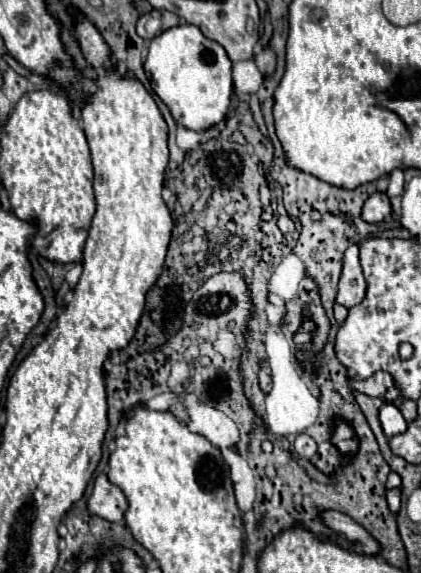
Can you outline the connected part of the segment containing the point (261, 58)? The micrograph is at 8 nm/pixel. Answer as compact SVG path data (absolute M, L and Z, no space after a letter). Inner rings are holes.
M269 46L263 48L261 52L257 52L253 60L255 60L257 68L259 68L263 74L273 74L273 72L275 72L275 60L277 60L277 56L275 56L275 52L273 52Z

